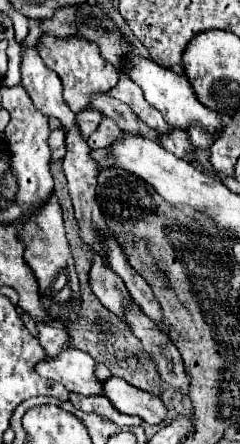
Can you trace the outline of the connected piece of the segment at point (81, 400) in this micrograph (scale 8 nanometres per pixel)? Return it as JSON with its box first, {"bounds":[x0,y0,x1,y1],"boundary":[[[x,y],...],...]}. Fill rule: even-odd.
{"bounds":[70,391,140,427],"boundary":[[[70,391],[70,403],[86,413],[96,413],[100,417],[106,417],[110,419],[112,423],[120,425],[120,427],[130,427],[130,425],[140,425],[140,419],[138,417],[132,417],[132,415],[124,415],[120,413],[118,409],[114,409],[114,405],[108,403],[108,399],[104,395],[80,395],[80,393],[74,393]]]}

